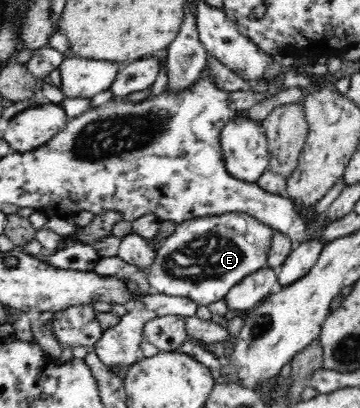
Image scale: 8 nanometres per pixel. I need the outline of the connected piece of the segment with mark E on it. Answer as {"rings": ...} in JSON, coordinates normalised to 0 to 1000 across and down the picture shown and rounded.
{"rings":[[[669,520],[503,542],[503,547],[489,547],[481,571],[450,586],[428,608],[422,642],[406,654],[406,689],[436,718],[517,728],[556,750],[578,750],[583,743],[625,730],[642,703],[658,699],[686,674],[744,654],[742,630],[764,566],[767,561],[736,551],[725,539]]]}

